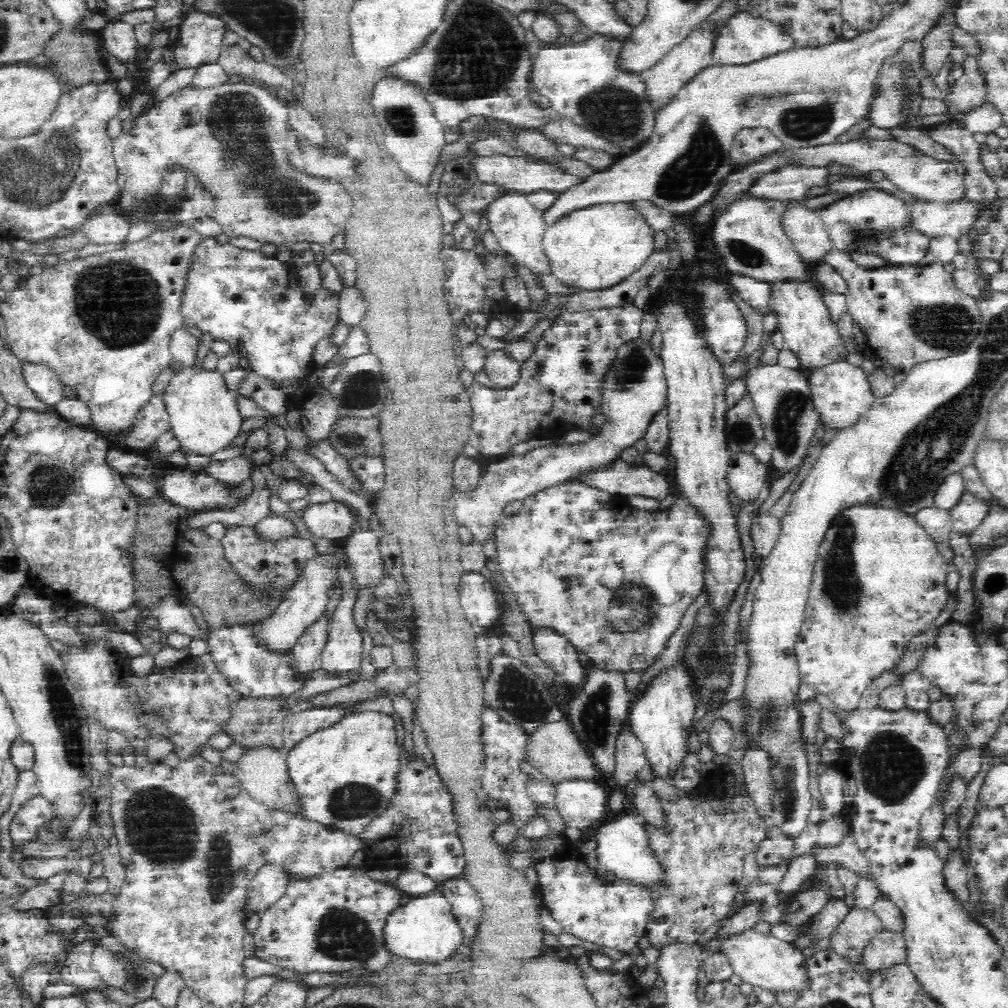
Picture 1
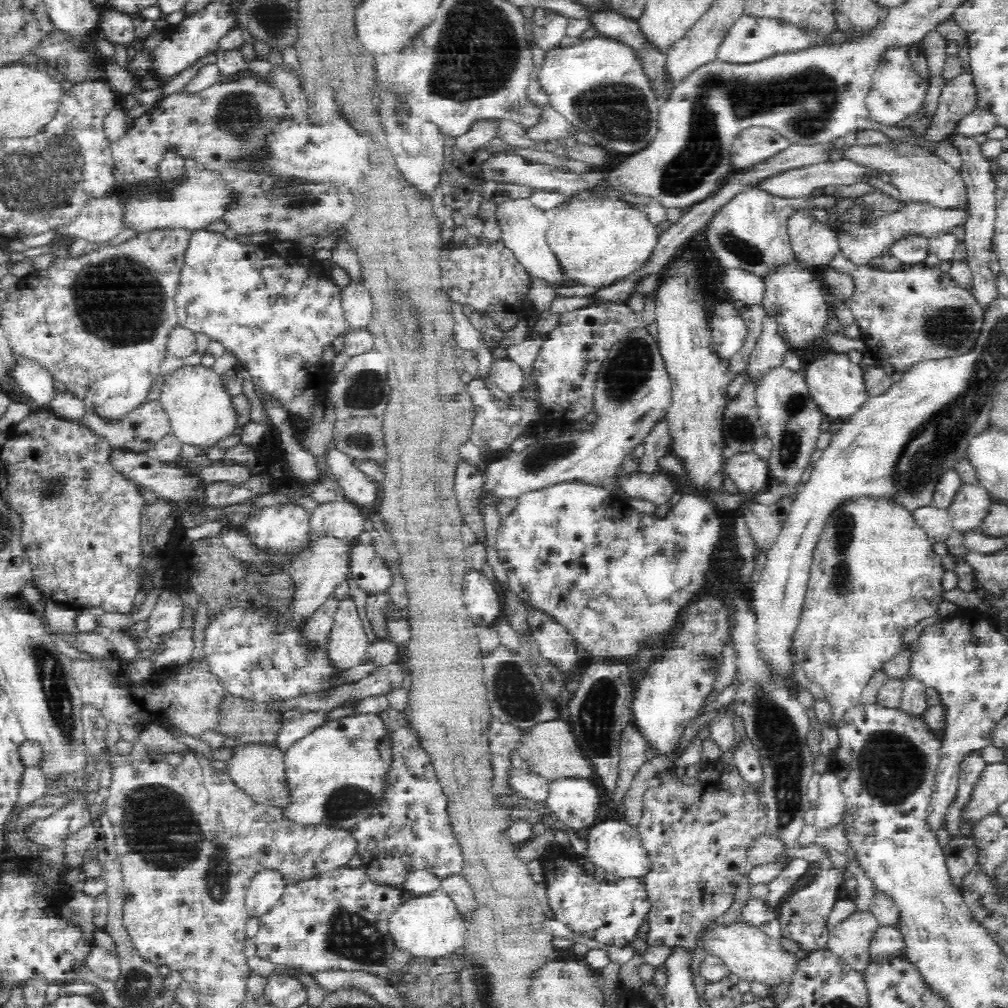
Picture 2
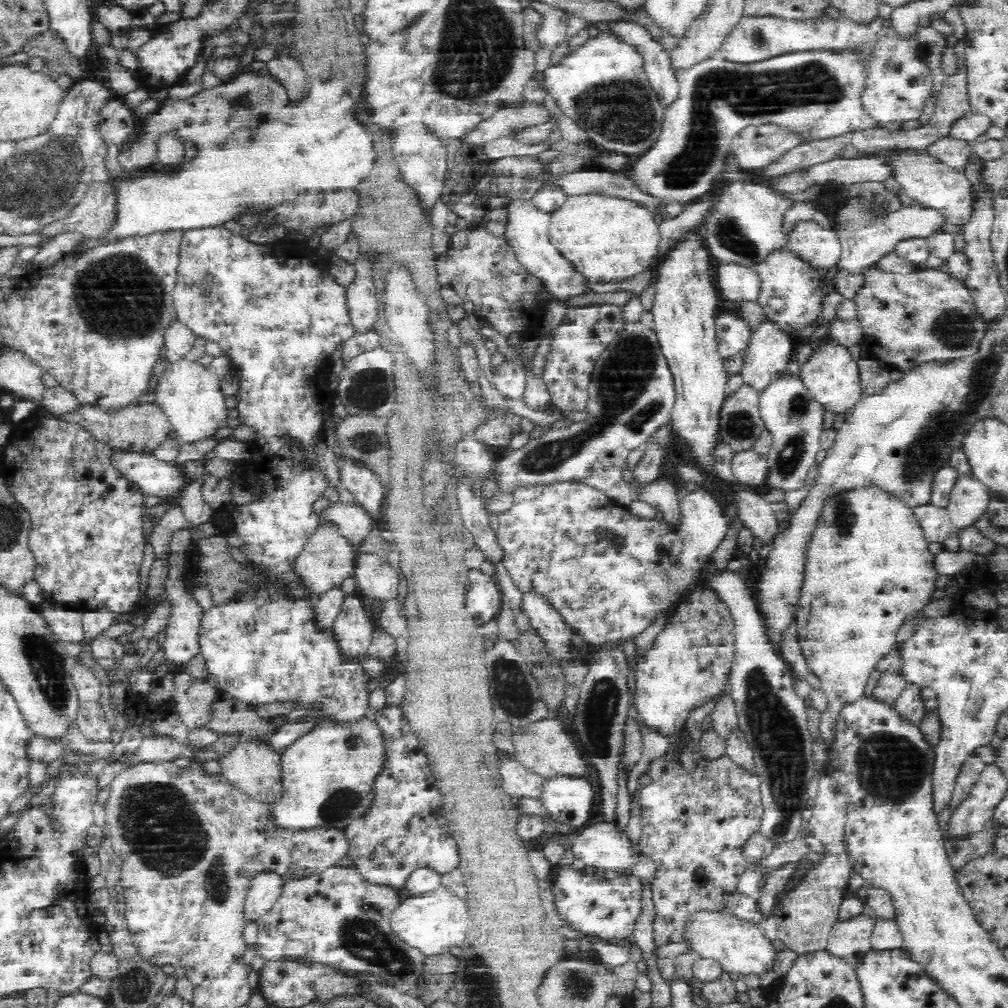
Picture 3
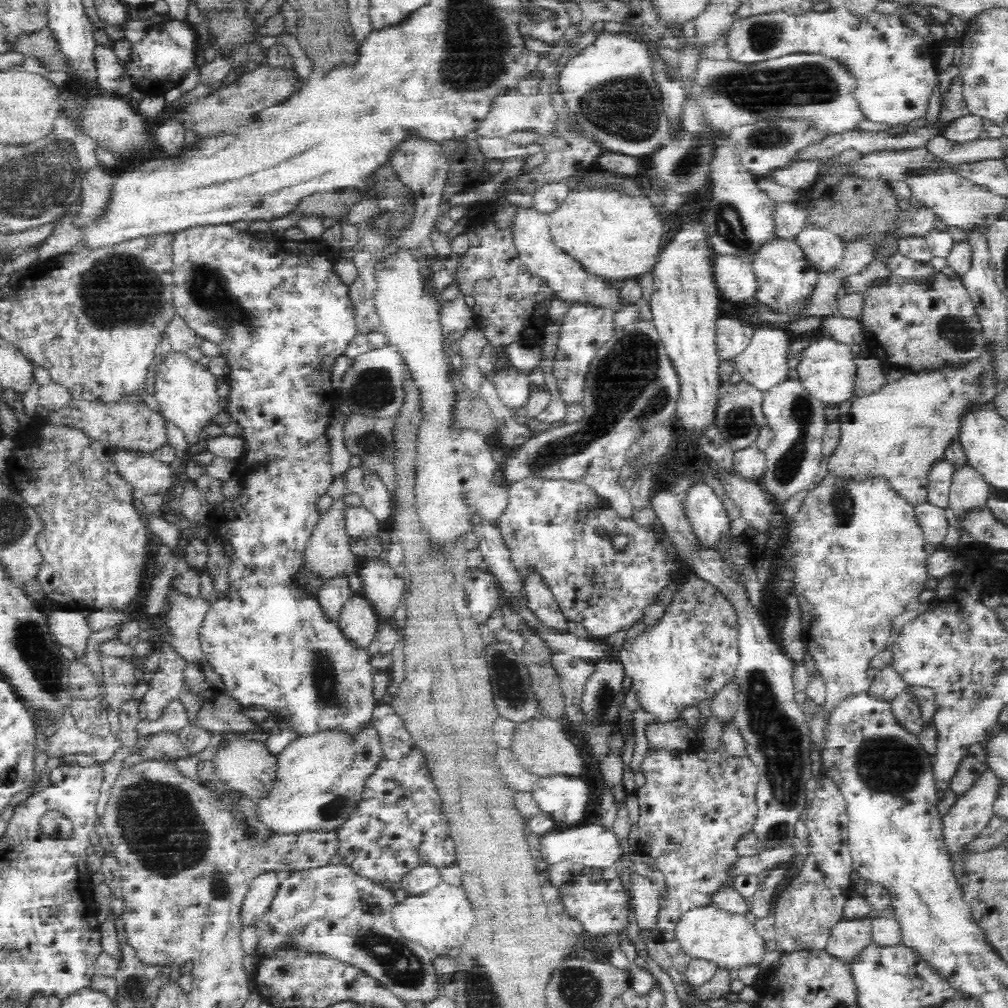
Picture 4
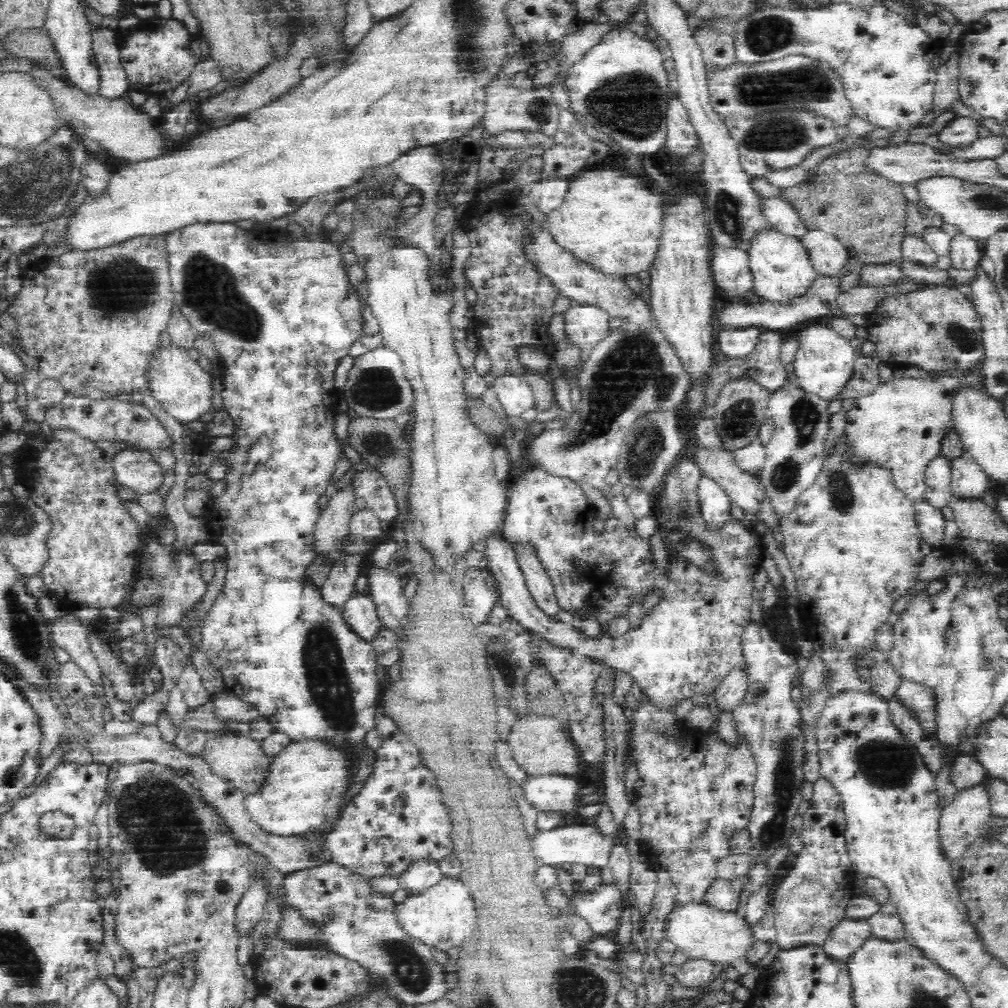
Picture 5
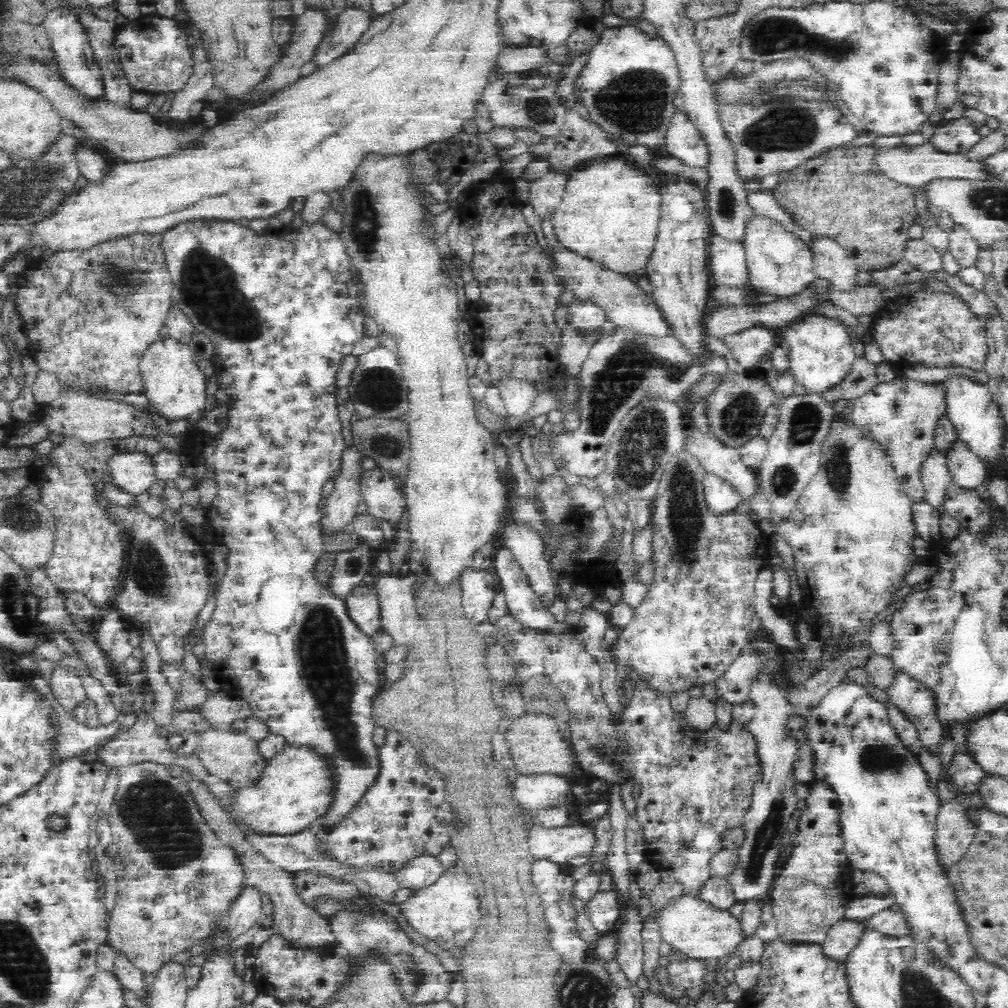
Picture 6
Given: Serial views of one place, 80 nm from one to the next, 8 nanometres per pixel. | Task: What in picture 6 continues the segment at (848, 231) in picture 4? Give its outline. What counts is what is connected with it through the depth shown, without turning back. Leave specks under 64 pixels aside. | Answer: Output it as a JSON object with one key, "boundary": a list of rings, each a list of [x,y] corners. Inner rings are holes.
{"boundary":[[[850,146],[820,153],[817,157],[801,162],[798,166],[781,173],[777,185],[770,189],[771,195],[784,212],[796,221],[800,229],[812,234],[813,238],[831,238],[844,247],[860,271],[871,273],[886,270],[904,259],[908,229],[914,225],[917,215],[914,206],[913,187],[903,185],[886,176],[876,165],[877,149],[870,146]]]}

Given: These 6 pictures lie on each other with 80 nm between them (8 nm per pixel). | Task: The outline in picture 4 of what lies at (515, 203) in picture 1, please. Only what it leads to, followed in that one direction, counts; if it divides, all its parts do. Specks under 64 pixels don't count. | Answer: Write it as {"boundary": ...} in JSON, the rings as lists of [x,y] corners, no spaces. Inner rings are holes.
{"boundary":[[[519,208],[512,226],[514,226],[514,238],[516,251],[520,259],[532,274],[544,278],[548,286],[557,298],[565,300],[570,305],[582,303],[592,306],[601,306],[616,313],[624,310],[632,303],[622,300],[622,294],[614,281],[606,277],[594,275],[578,262],[576,258],[564,252],[553,240],[549,228],[549,216],[536,213],[534,208]]]}

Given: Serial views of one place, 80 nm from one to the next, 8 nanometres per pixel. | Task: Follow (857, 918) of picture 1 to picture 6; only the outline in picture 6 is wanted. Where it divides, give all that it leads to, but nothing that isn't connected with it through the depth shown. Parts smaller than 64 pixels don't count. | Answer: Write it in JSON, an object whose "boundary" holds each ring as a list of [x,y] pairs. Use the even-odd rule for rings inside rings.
{"boundary":[[[842,919],[828,931],[821,944],[823,953],[834,960],[844,963],[848,953],[858,944],[862,936],[863,923]]]}

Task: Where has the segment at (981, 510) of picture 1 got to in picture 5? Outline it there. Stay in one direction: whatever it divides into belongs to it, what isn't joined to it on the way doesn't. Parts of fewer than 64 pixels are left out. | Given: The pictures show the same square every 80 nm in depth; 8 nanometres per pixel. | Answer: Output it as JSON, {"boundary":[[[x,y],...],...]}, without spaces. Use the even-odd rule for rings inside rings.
{"boundary":[[[963,450],[950,461],[951,492],[968,498],[982,498],[984,492],[993,489],[993,483],[980,463]]]}

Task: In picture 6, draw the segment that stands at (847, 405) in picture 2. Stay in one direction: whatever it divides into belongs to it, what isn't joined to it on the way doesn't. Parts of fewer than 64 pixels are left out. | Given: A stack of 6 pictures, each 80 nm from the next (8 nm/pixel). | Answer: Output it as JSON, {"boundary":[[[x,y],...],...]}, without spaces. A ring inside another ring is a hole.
{"boundary":[[[816,312],[801,315],[777,330],[779,341],[788,348],[788,369],[806,392],[823,393],[849,373],[856,360],[849,331],[842,322]]]}

